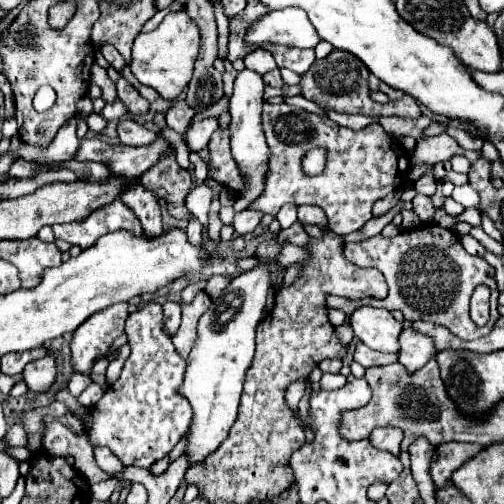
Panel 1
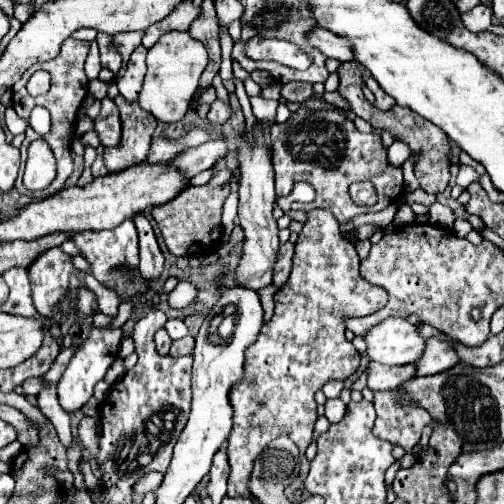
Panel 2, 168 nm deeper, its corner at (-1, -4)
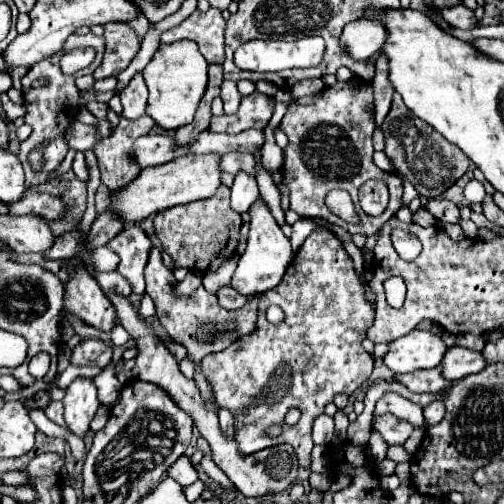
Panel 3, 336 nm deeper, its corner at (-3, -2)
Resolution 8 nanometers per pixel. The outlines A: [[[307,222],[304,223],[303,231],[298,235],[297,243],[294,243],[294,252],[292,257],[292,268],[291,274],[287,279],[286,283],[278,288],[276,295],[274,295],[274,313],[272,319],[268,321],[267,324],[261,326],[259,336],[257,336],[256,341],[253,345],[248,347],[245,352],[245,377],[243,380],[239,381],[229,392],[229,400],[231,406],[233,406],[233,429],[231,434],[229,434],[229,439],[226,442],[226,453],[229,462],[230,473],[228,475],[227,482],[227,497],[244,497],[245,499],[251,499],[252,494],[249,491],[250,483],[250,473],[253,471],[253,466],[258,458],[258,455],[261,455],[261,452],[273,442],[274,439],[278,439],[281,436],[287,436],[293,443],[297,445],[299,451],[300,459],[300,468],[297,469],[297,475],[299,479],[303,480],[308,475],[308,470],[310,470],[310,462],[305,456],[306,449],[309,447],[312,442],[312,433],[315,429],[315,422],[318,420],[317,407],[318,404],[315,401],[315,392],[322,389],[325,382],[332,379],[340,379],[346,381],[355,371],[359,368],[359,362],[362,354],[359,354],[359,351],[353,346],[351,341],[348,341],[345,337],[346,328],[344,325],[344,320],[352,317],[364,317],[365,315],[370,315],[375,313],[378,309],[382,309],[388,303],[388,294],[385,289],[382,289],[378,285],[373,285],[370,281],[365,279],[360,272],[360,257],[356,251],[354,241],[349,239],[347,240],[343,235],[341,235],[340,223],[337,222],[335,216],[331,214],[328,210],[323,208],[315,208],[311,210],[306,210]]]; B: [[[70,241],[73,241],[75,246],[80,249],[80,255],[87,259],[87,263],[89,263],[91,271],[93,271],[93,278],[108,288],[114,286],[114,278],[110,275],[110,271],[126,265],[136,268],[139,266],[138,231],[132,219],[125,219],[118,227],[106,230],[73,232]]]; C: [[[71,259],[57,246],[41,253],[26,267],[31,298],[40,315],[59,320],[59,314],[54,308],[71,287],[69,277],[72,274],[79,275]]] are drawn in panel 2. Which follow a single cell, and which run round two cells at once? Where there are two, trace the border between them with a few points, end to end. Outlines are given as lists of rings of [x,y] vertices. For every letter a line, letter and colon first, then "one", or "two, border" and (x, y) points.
A: one
B: one
C: one

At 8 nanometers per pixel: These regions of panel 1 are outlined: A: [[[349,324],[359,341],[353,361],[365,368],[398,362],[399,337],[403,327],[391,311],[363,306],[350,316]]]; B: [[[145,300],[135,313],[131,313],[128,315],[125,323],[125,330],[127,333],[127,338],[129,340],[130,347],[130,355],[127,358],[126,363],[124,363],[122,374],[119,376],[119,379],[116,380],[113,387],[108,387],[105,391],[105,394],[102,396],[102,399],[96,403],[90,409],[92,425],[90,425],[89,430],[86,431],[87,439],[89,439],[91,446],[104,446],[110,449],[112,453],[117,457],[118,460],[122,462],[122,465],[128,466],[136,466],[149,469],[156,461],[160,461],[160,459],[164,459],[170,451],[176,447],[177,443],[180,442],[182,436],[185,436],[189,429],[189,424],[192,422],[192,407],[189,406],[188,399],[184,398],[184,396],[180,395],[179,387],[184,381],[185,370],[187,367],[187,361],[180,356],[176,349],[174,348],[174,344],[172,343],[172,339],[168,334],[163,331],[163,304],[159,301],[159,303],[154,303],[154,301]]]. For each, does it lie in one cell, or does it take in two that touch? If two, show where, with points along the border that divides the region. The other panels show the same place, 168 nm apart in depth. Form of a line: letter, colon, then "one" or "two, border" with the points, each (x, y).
A: two, border (359, 342), (361, 341), (374, 350), (396, 354)
B: one

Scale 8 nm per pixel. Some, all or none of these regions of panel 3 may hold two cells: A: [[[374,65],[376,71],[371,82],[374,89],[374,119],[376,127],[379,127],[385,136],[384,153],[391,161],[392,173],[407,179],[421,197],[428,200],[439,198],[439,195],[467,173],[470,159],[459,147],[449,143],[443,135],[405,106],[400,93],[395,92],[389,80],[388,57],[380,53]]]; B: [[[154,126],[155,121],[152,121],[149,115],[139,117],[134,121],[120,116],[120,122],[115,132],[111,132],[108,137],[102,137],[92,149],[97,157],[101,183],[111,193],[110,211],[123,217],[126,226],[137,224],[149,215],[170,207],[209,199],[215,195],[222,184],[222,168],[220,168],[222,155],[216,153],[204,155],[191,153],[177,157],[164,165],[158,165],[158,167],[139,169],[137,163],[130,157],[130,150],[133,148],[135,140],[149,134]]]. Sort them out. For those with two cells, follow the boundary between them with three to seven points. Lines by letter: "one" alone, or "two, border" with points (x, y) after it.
A: two, border (395, 92), (384, 124), (381, 127), (382, 129)
B: two, border (141, 169), (124, 187), (111, 194)

